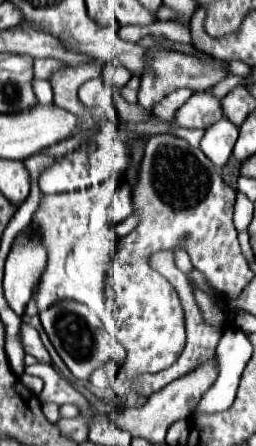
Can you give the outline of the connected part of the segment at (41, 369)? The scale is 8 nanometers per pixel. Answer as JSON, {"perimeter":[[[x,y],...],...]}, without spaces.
{"perimeter":[[[33,364],[33,366],[27,366],[25,373],[35,374],[39,378],[43,378],[45,382],[45,388],[41,390],[39,394],[39,400],[45,404],[45,402],[53,402],[57,406],[63,406],[63,404],[73,404],[79,408],[80,413],[86,415],[89,412],[89,402],[83,394],[79,394],[67,380],[63,380],[55,370],[53,366],[47,366],[47,364]]]}

